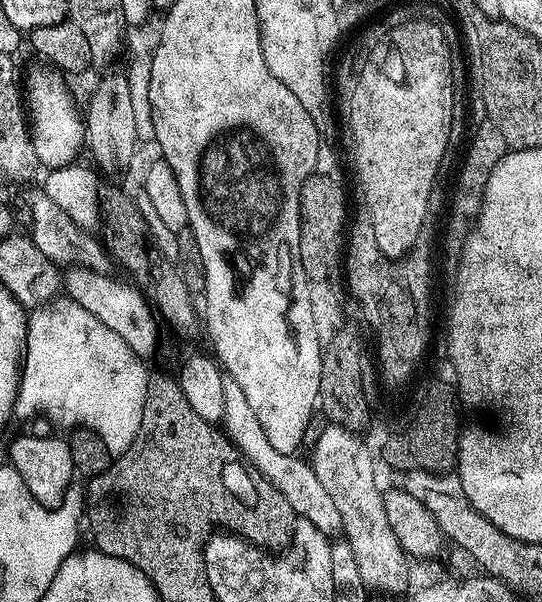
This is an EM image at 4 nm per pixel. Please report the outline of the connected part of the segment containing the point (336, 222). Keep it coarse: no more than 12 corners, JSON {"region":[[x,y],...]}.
{"region":[[313,174],[300,194],[302,269],[336,269],[350,195],[336,175]]}

